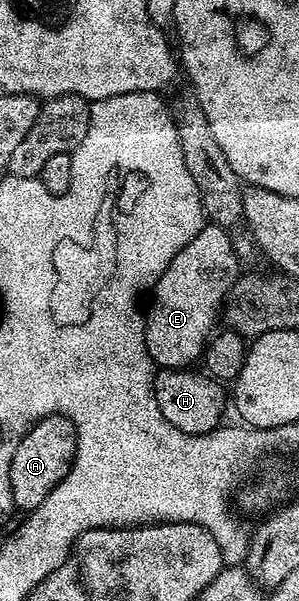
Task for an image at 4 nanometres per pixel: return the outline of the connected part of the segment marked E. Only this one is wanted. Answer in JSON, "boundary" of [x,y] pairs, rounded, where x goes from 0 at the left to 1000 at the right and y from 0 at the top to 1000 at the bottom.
{"boundary":[[[682,373],[662,391],[589,424],[579,438],[552,444],[538,464],[525,464],[502,489],[505,509],[485,514],[485,571],[522,609],[619,614],[676,596],[679,577],[722,546],[719,527],[726,534],[759,488],[806,458],[799,428],[759,388],[769,386],[749,376]]]}

